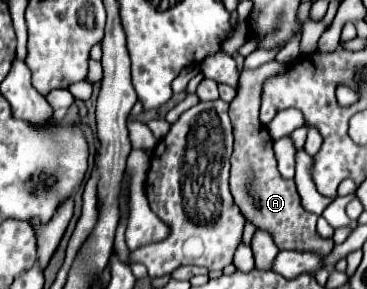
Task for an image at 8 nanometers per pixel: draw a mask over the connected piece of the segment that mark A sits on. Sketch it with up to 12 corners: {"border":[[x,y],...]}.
{"border":[[270,61],[240,73],[230,103],[230,191],[240,213],[276,247],[328,255],[316,215],[278,173],[260,123]]}

